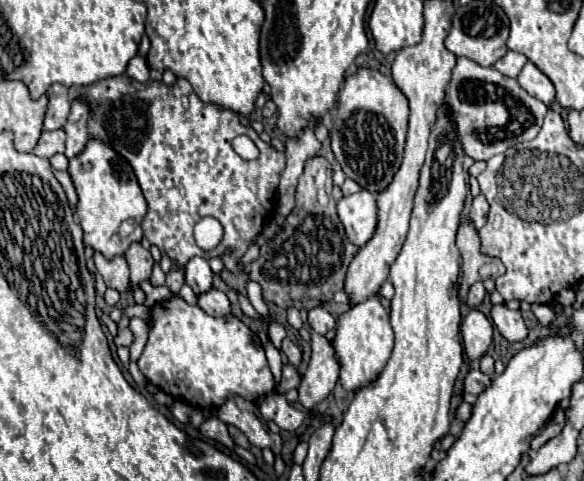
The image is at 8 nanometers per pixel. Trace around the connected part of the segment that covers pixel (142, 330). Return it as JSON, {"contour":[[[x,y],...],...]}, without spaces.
{"contour":[[[131,317],[131,331],[135,335],[133,339],[133,345],[131,345],[131,361],[137,361],[145,343],[147,343],[147,337],[149,337],[149,323],[145,319],[139,319],[139,317]]]}

